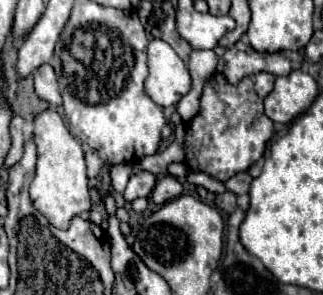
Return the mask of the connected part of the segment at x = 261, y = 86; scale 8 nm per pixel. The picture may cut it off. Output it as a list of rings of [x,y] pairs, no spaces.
[[[259,72],[255,76],[255,92],[259,98],[265,98],[271,90],[273,90],[273,82],[275,82],[275,76],[273,74],[267,74],[267,72]]]

